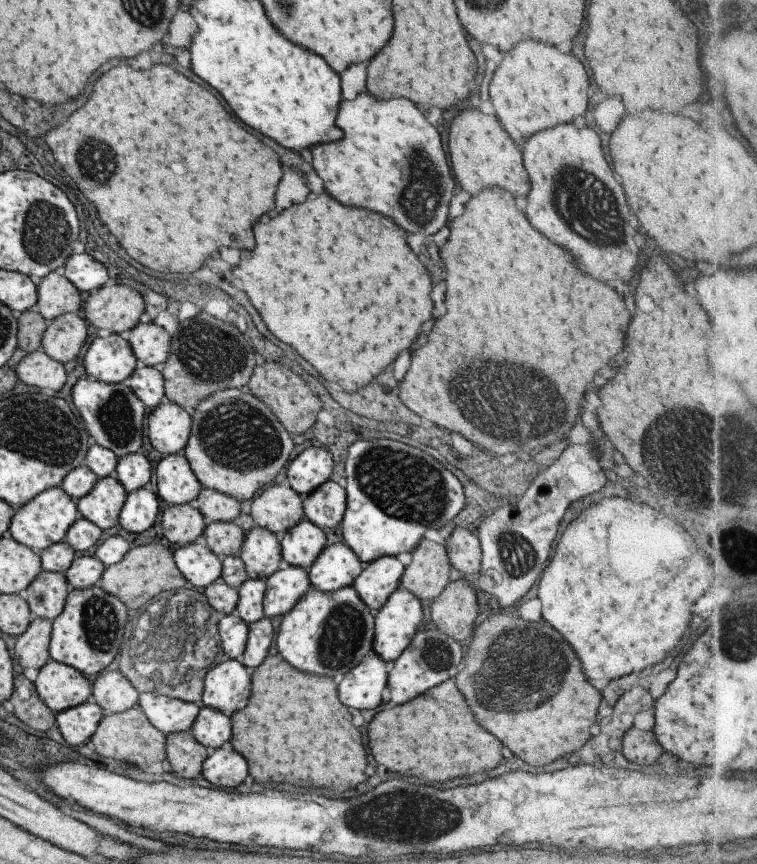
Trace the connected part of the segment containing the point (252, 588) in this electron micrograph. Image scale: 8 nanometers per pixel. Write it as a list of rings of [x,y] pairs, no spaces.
[[[247,578],[239,588],[239,601],[235,613],[248,625],[265,616],[263,611],[265,586],[264,579]]]

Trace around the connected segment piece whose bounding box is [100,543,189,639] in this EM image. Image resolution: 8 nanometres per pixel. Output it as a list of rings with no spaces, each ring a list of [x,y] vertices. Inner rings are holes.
[[[158,543],[131,548],[119,563],[105,567],[101,577],[102,587],[106,592],[117,596],[128,608],[125,636],[131,638],[137,627],[140,627],[140,616],[150,616],[148,606],[166,591],[178,591],[189,586],[184,575],[176,566],[173,553]]]

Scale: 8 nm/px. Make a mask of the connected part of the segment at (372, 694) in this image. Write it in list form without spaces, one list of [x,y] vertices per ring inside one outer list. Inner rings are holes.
[[[372,650],[340,678],[340,702],[356,710],[374,710],[382,702],[382,690],[387,686],[387,680],[386,662]]]

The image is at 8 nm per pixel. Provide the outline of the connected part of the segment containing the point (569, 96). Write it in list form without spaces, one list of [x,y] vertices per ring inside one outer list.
[[[526,40],[508,52],[502,66],[494,72],[490,100],[500,124],[512,140],[526,140],[540,130],[584,116],[588,106],[588,88],[588,74],[580,60],[548,44]]]

